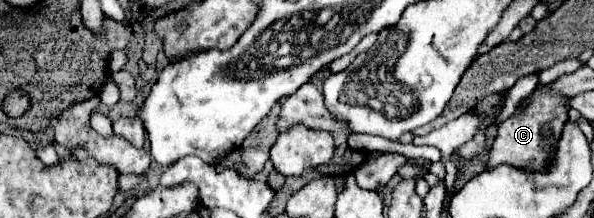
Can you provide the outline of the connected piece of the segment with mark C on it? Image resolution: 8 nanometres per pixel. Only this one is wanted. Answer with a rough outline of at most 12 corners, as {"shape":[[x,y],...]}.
{"shape":[[540,87],[498,125],[488,169],[552,165],[568,99]]}

